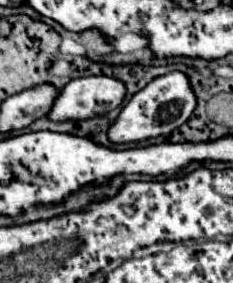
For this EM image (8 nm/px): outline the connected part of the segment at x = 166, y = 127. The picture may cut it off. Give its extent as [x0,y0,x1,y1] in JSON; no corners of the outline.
[109,70,197,144]

